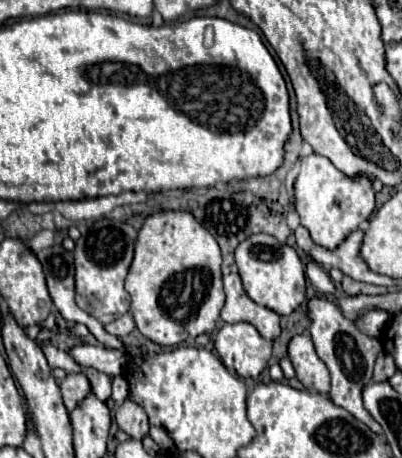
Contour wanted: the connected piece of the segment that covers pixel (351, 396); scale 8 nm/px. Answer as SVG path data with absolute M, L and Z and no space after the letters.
M313 295L307 301L307 317L309 317L309 335L313 339L315 351L323 359L323 363L327 365L327 369L331 373L331 393L329 393L329 399L335 405L347 409L355 419L365 423L373 433L383 437L381 427L365 411L363 401L361 401L361 387L373 379L373 363L375 363L375 357L377 357L379 349L381 349L381 343L375 337L363 335L359 331L359 327L355 325L355 321L347 319L341 313L339 305L333 303L331 299L323 297L323 295Z

